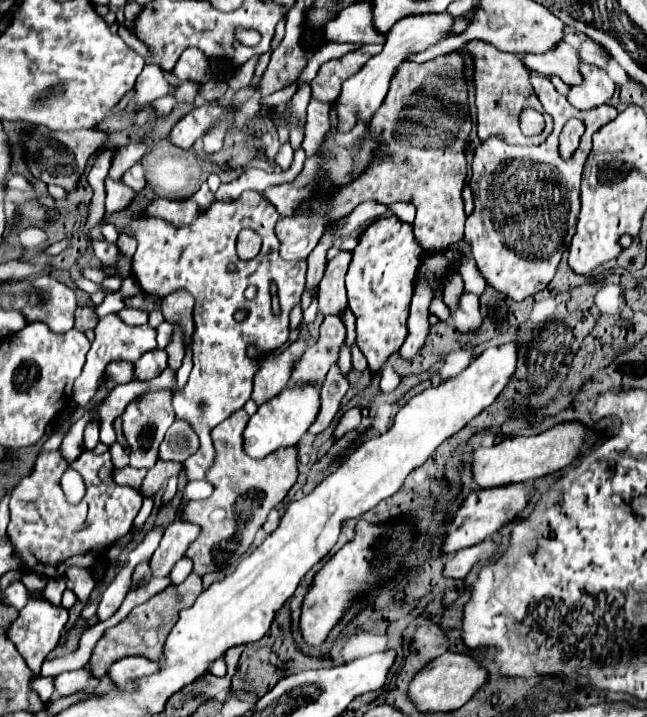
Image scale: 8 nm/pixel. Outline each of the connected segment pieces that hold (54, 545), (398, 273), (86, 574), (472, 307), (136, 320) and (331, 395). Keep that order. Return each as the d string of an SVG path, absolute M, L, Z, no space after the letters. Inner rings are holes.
M59 449L37 453L33 471L13 489L9 503L11 523L7 527L7 535L13 545L13 557L21 561L23 571L41 577L63 577L69 569L67 559L81 559L71 563L87 567L87 559L91 557L95 565L99 555L103 555L115 541L131 531L141 509L141 495L133 487L117 485L113 481L113 469L115 467L109 451L95 455L93 451L85 449L71 463L61 455ZM67 469L79 471L87 485L87 495L83 499L87 505L87 519L83 527L79 527L79 503L67 503L61 491L61 471Z
M395 215L377 219L353 249L353 261L347 273L349 309L357 319L357 347L369 363L371 377L377 377L389 355L397 353L407 339L407 319L413 295L413 281L421 265L421 253L413 225L399 221Z
M79 567L69 569L69 573L65 575L65 583L67 583L67 589L71 589L83 605L89 603L91 591L95 587L95 581L89 569L79 569Z
M463 293L459 307L453 311L453 321L461 333L477 333L485 321L479 305L479 297Z
M121 309L119 317L127 325L143 325L143 323L147 323L147 313L145 311L137 311L137 309Z
M335 365L335 367L327 373L325 383L323 383L323 387L321 387L321 411L319 411L317 419L315 419L315 423L309 427L309 433L319 435L321 431L325 431L325 429L331 425L335 413L339 411L339 403L341 403L345 391L347 391L347 387L349 387L347 377L343 377L343 375L339 373L337 365Z

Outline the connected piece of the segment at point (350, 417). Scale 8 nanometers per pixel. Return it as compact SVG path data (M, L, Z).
M351 407L351 409L345 411L343 417L339 419L339 423L337 423L337 427L335 427L331 439L333 439L333 441L339 441L345 433L357 429L359 423L361 423L361 409L359 409L359 407Z

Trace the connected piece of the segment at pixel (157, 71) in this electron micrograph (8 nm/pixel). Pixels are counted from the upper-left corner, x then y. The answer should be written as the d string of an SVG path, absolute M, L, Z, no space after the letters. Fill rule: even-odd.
M147 65L143 71L141 71L141 77L137 79L137 85L135 85L137 93L135 93L135 111L145 107L147 103L163 97L163 95L169 95L173 93L175 89L163 79L161 75L161 69L157 65Z

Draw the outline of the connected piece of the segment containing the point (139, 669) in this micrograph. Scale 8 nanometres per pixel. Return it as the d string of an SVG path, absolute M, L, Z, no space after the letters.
M125 657L125 659L117 661L117 663L113 663L107 675L113 681L117 681L121 691L129 691L129 689L133 691L133 687L137 687L135 681L139 681L141 677L153 675L159 669L161 669L161 663L155 663L155 661L147 659L147 657Z

